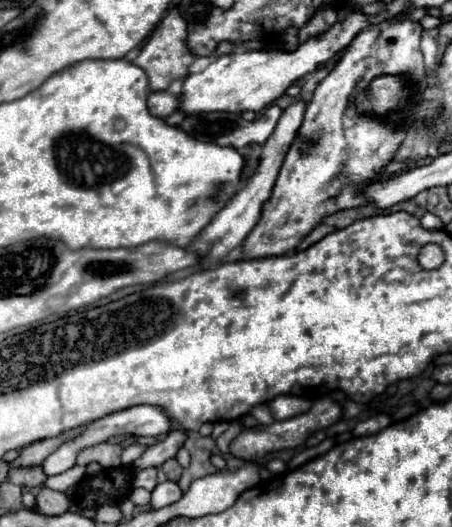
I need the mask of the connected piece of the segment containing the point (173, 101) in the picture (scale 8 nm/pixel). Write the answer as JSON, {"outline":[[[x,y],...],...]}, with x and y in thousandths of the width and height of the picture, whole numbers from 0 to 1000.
{"outline":[[[378,173],[334,176],[325,188],[325,203],[330,203],[334,218],[343,218],[343,222],[374,222],[378,214],[387,214],[396,207],[396,195],[400,195],[400,180],[387,180]]]}

